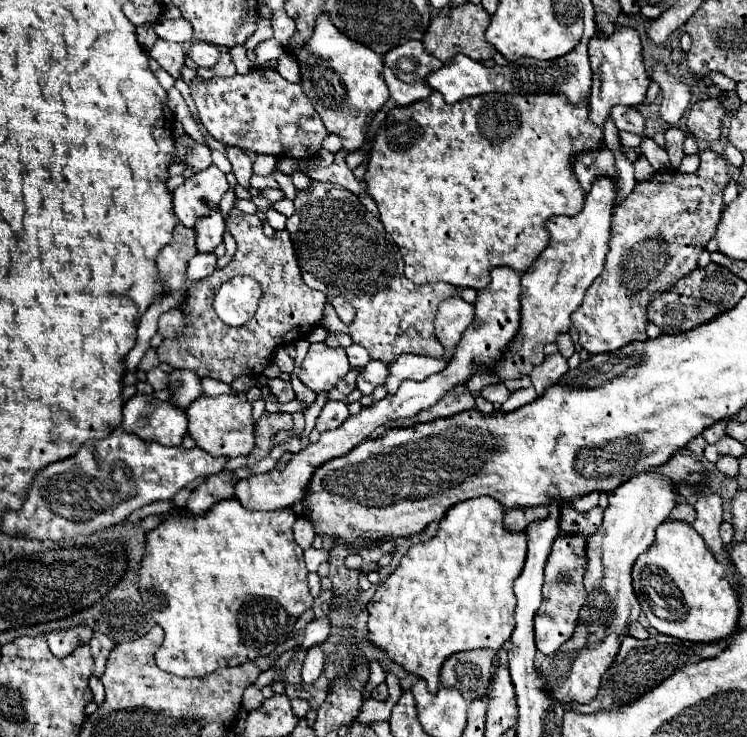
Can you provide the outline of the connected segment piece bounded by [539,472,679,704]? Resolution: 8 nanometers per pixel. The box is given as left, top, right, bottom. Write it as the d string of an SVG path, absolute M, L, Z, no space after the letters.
M657 472L637 474L607 496L609 506L605 508L603 524L587 538L585 546L587 568L583 584L587 602L579 612L573 636L555 654L547 656L539 668L541 678L547 682L545 688L561 702L587 704L597 696L601 676L619 652L633 612L639 614L641 608L631 586L631 568L635 558L655 542L657 526L669 518L671 510L679 502L679 492L671 478Z

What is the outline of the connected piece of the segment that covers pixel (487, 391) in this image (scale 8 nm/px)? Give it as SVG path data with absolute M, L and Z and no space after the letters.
M499 382L499 384L485 386L485 388L481 390L481 396L483 396L485 400L493 402L493 404L503 404L503 402L511 396L511 392L507 390L507 386L505 386L503 382Z

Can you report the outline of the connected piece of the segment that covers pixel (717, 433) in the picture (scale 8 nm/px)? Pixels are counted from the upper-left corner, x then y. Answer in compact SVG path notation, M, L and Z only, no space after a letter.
M719 420L719 422L715 422L713 426L709 426L707 430L703 430L705 440L709 440L709 444L715 444L715 442L719 442L721 438L725 438L725 436L727 436L725 430L727 430L729 422L731 422L731 420Z

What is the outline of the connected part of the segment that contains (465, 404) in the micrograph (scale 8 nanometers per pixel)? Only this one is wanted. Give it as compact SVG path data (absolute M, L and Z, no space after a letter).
M455 386L451 390L451 394L447 394L447 398L443 402L439 402L439 406L433 406L431 410L421 410L419 414L411 416L411 418L403 418L403 420L395 420L395 422L387 422L383 426L379 426L375 432L371 432L369 438L379 438L383 436L387 430L391 428L409 428L415 424L423 424L423 422L433 422L437 418L447 418L451 414L459 414L465 410L473 410L475 408L475 396L467 390L467 386Z

